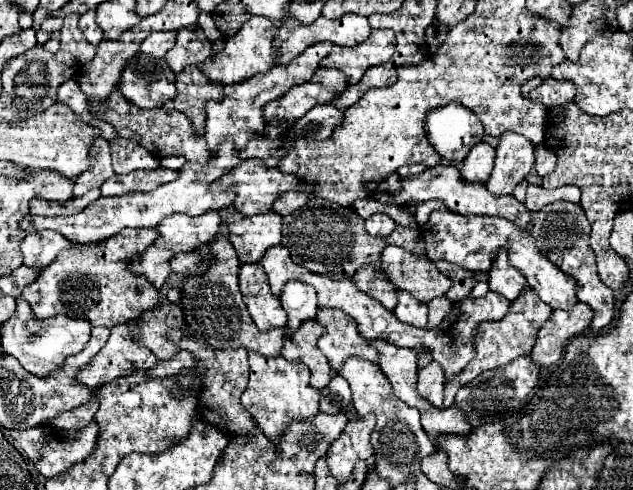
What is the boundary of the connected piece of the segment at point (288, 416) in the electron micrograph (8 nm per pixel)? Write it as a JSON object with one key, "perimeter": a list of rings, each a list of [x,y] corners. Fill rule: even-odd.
{"perimeter":[[[248,351],[250,381],[242,393],[242,405],[252,415],[264,435],[278,443],[282,431],[298,417],[312,417],[318,413],[320,391],[310,387],[310,371],[302,361],[286,361],[284,357],[264,357]]]}

